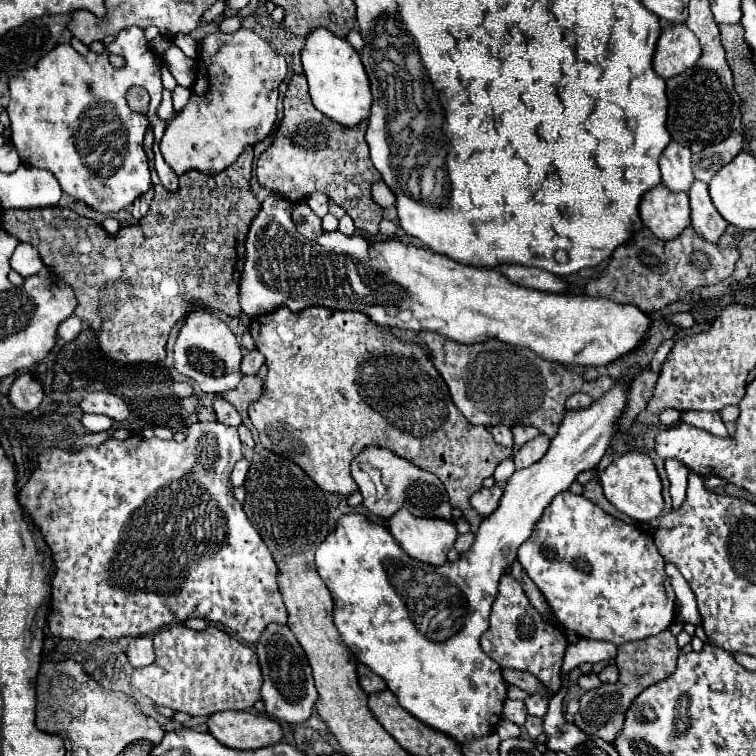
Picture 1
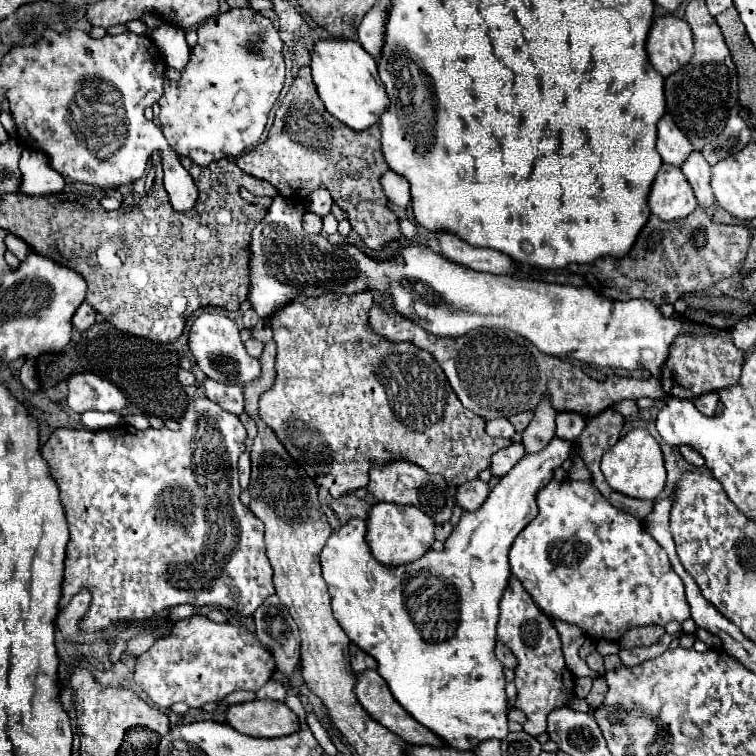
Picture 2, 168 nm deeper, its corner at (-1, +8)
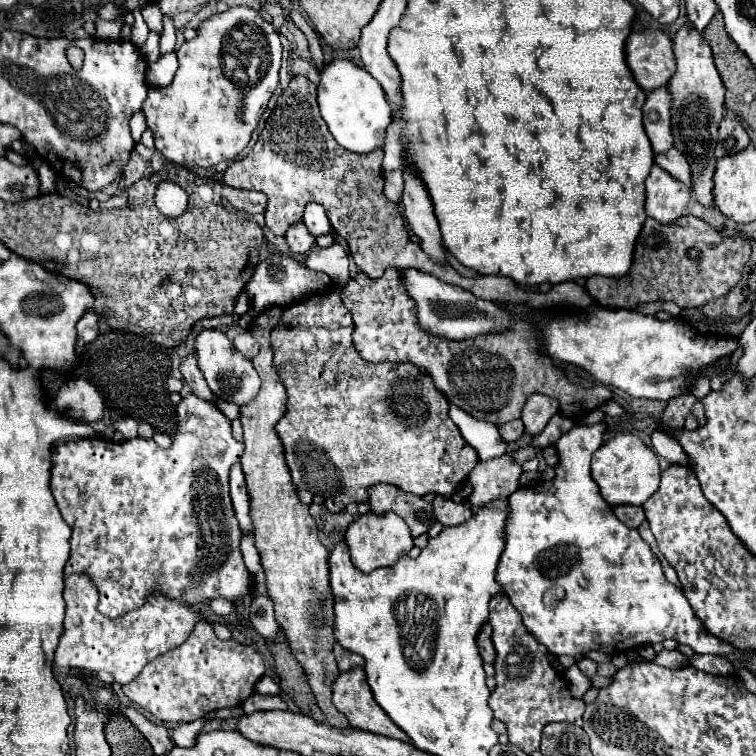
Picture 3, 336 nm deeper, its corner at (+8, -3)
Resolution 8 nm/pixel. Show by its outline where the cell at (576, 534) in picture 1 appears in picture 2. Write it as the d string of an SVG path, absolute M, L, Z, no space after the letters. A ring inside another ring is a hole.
M552 480L548 486L544 486L540 492L538 492L538 516L520 532L520 536L514 540L512 544L512 550L510 550L510 570L512 574L522 582L522 586L526 588L526 592L534 598L534 602L538 604L538 608L552 616L552 618L560 618L568 624L576 624L580 626L590 638L598 640L598 638L606 638L606 640L618 640L624 632L628 632L630 628L636 628L636 626L650 626L650 624L656 624L656 626L666 626L668 622L676 620L676 622L684 622L688 616L690 616L690 608L688 608L688 602L686 602L686 596L684 596L684 584L682 580L674 574L670 562L668 562L668 556L666 552L658 546L658 542L646 532L644 524L614 508L598 490L592 482L574 482L574 480L564 480L564 482L558 482L558 480Z

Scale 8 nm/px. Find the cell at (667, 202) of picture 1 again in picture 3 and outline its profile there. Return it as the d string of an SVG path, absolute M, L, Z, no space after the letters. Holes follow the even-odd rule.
M653 165L651 173L645 181L647 185L647 201L645 211L649 217L659 223L673 223L673 219L685 213L685 207L691 199L691 191L665 169Z

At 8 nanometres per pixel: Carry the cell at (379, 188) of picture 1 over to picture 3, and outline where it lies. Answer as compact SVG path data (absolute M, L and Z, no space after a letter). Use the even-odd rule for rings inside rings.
M401 169L385 173L385 195L387 195L387 199L391 199L395 203L401 203L401 193L403 193Z

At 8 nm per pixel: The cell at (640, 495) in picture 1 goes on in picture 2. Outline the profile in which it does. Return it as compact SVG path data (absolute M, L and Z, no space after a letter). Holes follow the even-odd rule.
M630 430L624 438L620 438L610 450L604 452L600 470L608 482L608 486L624 496L630 498L642 498L642 500L656 500L666 482L666 470L664 470L664 458L660 452L658 442L650 436L648 430Z

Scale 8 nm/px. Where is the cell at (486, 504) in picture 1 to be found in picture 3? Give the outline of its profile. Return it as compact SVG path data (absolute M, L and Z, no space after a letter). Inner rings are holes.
M435 495L433 513L443 527L461 525L471 517L471 505L469 503L455 503L453 499L443 499L441 495Z

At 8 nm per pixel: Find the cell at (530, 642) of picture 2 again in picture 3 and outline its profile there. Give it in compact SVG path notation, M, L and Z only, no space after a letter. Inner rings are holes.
M497 593L489 601L489 623L493 627L495 645L495 681L497 687L491 691L489 707L497 719L507 727L509 743L523 749L527 755L539 749L541 733L547 723L553 721L575 721L583 715L583 699L575 699L561 675L551 667L545 647L525 631L521 615L511 607L505 593Z

